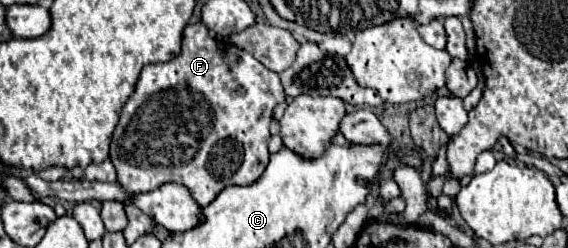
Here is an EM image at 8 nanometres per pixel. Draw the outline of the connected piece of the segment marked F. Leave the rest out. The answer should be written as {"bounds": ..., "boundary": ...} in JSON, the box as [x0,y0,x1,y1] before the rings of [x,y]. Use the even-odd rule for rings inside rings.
{"bounds":[111,23,285,207],"boundary":[[[195,23],[195,25],[187,25],[183,31],[183,51],[179,57],[167,61],[167,63],[155,63],[155,65],[147,65],[141,71],[141,77],[135,85],[133,95],[127,99],[123,111],[121,111],[121,119],[119,125],[115,127],[113,133],[113,141],[111,141],[111,161],[117,169],[117,181],[129,191],[129,193],[147,193],[147,191],[155,191],[165,183],[181,183],[185,187],[189,187],[193,199],[205,207],[209,205],[225,187],[229,185],[251,185],[255,183],[267,163],[269,163],[269,151],[267,151],[267,141],[269,141],[269,123],[273,119],[273,109],[285,101],[285,93],[281,91],[281,83],[279,83],[279,75],[265,69],[253,55],[249,55],[247,51],[231,45],[231,43],[223,43],[219,39],[209,37],[207,27],[203,23]]]}

